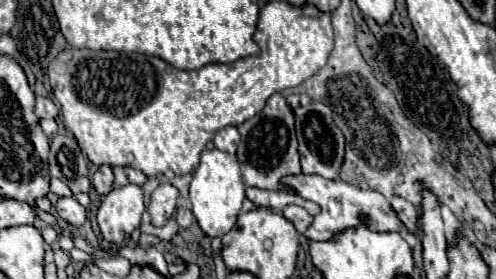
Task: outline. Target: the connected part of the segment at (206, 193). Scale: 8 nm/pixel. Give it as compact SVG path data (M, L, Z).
M203 150L201 162L189 186L189 200L193 204L193 216L201 230L211 238L225 236L235 226L241 212L241 202L245 200L245 184L237 158L221 150Z

